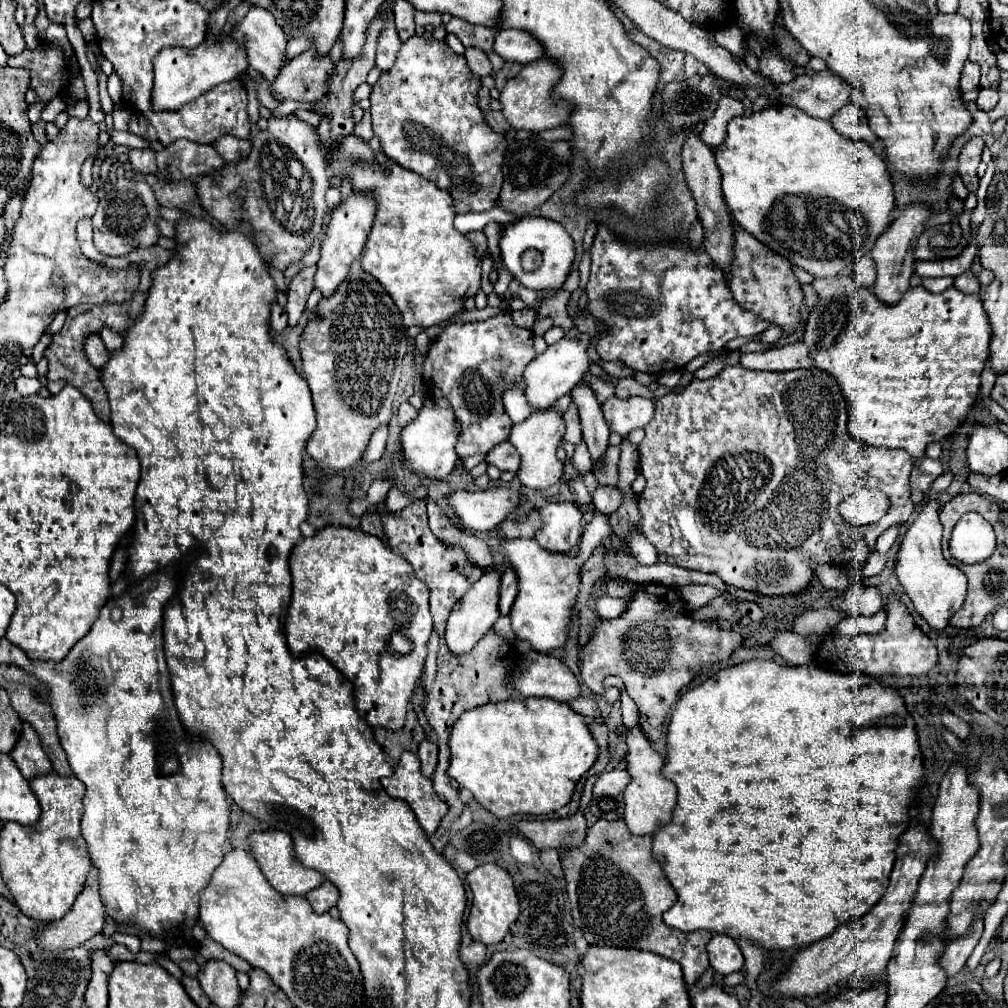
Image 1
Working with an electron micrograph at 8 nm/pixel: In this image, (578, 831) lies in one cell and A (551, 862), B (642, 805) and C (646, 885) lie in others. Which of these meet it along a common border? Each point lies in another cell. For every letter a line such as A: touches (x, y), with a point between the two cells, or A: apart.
A: touches (552, 848)
B: apart
C: touches (579, 844)

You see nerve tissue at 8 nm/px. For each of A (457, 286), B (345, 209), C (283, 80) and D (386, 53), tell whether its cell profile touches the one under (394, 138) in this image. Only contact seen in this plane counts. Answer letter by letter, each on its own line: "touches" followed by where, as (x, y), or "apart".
A: touches (423, 177)
B: apart
C: apart
D: touches (395, 59)

